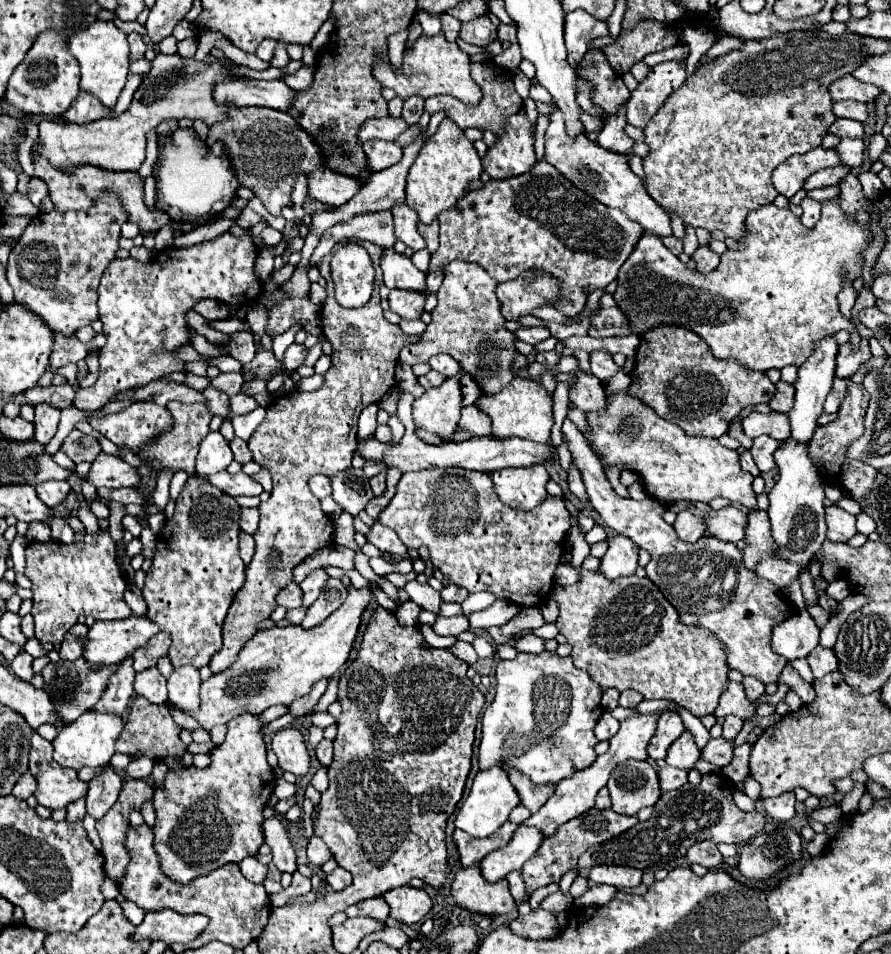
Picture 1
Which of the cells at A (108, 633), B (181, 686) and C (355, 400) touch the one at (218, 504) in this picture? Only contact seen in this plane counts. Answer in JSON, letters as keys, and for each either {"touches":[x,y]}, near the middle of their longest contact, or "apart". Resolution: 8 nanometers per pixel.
{"A":{"touches":[153,623]},"B":{"touches":[188,664]},"C":{"touches":[227,613]}}

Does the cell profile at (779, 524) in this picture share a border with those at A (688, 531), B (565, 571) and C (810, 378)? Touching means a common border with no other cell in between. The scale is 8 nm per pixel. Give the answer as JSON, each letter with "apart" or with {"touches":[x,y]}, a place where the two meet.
{"A":"apart","B":"apart","C":{"touches":[798,440]}}

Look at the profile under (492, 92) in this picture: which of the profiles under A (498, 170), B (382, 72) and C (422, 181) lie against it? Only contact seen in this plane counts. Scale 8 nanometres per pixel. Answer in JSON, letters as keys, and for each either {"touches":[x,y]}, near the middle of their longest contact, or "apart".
{"A":{"touches":[504,122]},"B":{"touches":[459,99]},"C":{"touches":[455,123]}}

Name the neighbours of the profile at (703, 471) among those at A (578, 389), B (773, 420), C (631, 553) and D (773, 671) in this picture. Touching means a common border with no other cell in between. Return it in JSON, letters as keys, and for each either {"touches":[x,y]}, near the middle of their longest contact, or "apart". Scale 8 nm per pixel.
{"A":{"touches":[599,411]},"B":"apart","C":"apart","D":{"touches":[596,453]}}

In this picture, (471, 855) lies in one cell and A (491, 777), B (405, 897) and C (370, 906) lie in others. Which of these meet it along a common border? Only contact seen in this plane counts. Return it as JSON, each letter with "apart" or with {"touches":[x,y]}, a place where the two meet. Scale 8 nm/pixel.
{"A":{"touches":[484,836]},"B":"apart","C":"apart"}

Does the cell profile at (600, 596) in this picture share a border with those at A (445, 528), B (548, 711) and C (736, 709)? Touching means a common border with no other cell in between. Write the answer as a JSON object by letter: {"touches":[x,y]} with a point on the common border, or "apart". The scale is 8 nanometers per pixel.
{"A":{"touches":[566,534]},"B":{"touches":[585,671]},"C":{"touches":[719,696]}}

